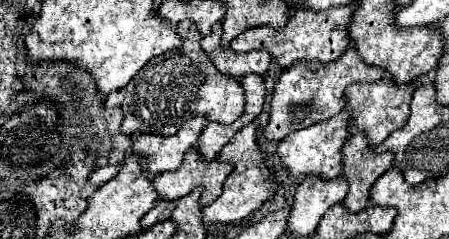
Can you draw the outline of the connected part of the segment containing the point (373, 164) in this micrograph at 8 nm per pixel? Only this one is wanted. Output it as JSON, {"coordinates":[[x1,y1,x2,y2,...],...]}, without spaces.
{"coordinates":[[353,133,347,147,343,147,343,177,349,181,349,193,343,199,343,205,357,213,369,205,369,195,373,183,391,167,391,151,375,153,367,141,367,135]]}

